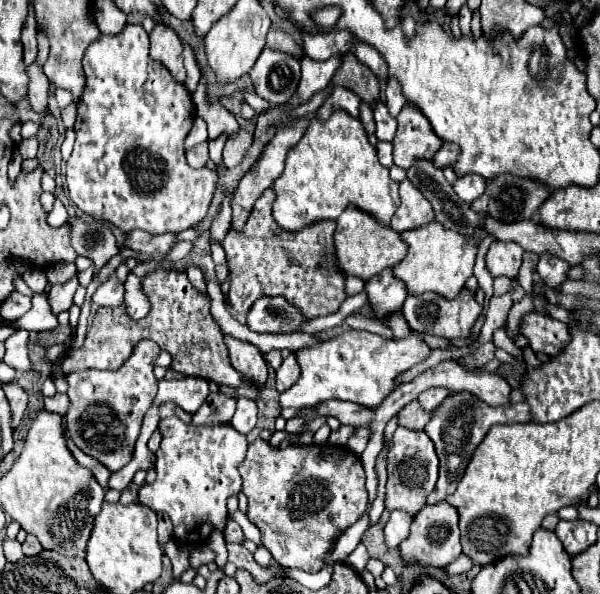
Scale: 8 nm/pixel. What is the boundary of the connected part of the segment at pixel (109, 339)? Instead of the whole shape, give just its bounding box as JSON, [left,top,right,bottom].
[62,269,254,387]

